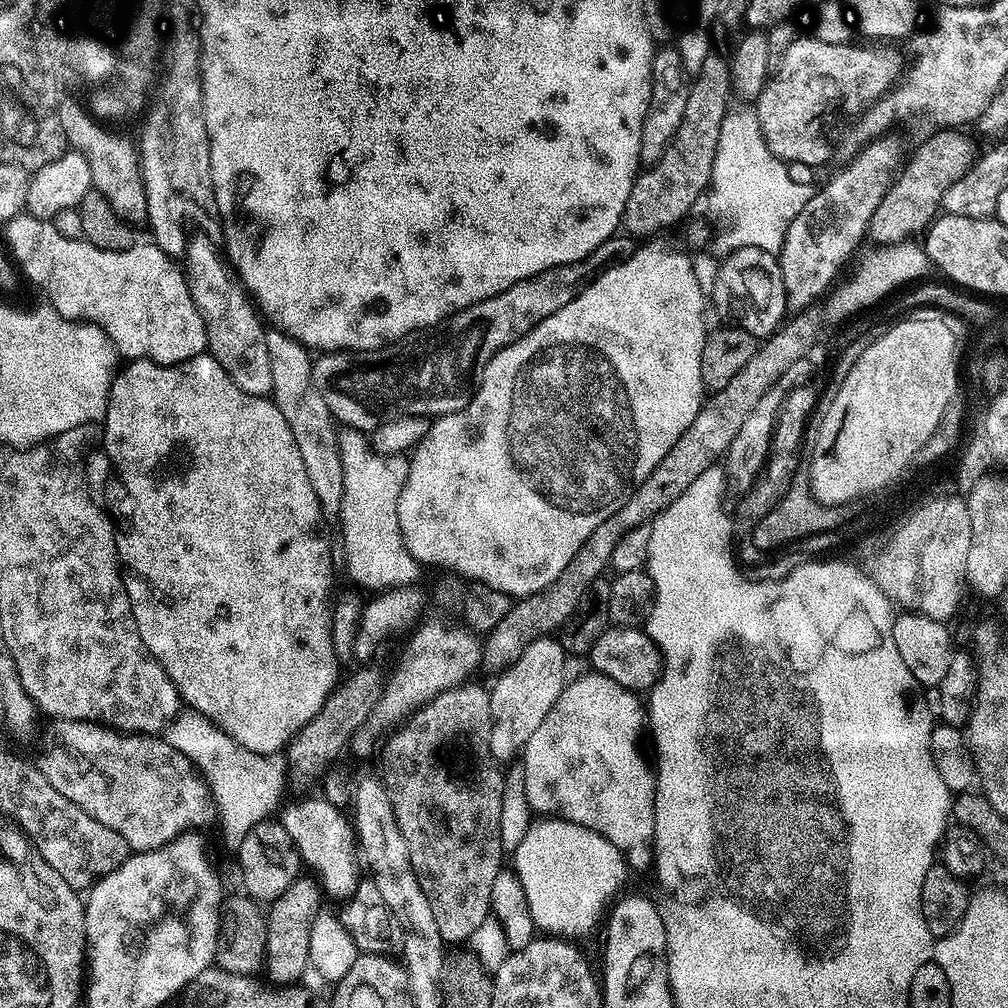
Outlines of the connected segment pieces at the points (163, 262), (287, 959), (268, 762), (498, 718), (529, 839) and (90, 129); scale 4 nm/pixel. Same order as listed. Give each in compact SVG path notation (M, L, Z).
M21 214L8 221L6 231L7 251L19 271L27 279L29 276L48 295L47 303L67 320L97 324L108 335L112 347L121 357L128 356L124 358L129 361L153 360L156 364L181 364L207 349L204 323L194 306L194 298L190 298L181 265L155 243L138 242L130 250L121 252L102 250L83 238L62 238L53 221L39 220L29 214Z
M301 874L266 908L268 933L266 934L266 973L267 979L277 986L292 986L305 971L309 971L308 955L310 954L310 930L317 916L321 915L321 885L311 875Z
M177 712L164 729L162 738L167 744L174 746L174 750L186 754L186 758L190 758L197 772L203 776L212 793L218 820L220 816L220 828L224 831L226 847L239 850L242 838L246 838L246 834L250 834L254 826L269 819L281 807L280 795L286 792L285 765L281 761L279 764L275 755L264 756L260 752L246 750L246 746L234 742L234 738L220 731L201 712Z
M556 638L536 640L505 672L495 677L496 685L490 688L490 750L497 762L512 760L521 755L524 743L542 726L546 714L550 714L552 704L558 702L566 683L564 676L564 647Z
M559 818L538 820L527 830L514 852L512 866L526 891L531 917L537 929L560 936L588 931L597 922L602 906L609 903L608 898L621 886L628 874L627 859L612 842L589 827Z
M68 98L61 103L60 121L69 145L84 156L89 163L92 175L92 188L101 192L114 206L114 210L124 220L129 222L147 221L147 194L143 184L143 174L140 168L140 154L135 143L132 144L124 136L111 132L110 127L97 122L74 99Z

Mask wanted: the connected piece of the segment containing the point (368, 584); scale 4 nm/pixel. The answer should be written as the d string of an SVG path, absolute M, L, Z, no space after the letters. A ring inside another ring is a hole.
M363 432L339 433L340 462L344 493L340 503L340 532L344 535L344 560L353 580L366 588L385 590L415 585L422 566L406 550L398 526L398 498L408 477L408 460L403 455L384 456L372 447Z

